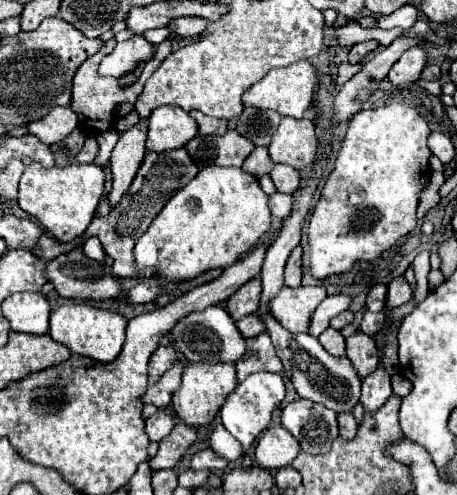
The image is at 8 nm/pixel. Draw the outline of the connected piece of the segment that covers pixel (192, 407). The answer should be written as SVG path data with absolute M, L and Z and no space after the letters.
M193 362L183 372L181 388L173 394L173 410L177 416L193 428L203 428L215 424L215 416L225 404L227 396L237 388L237 372L233 364L209 364L209 362Z

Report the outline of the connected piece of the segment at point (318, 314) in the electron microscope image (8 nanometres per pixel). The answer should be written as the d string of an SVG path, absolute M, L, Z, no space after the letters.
M335 294L335 296L327 296L315 310L311 326L309 326L309 334L311 336L319 336L331 322L333 316L345 312L351 304L351 296L349 294Z

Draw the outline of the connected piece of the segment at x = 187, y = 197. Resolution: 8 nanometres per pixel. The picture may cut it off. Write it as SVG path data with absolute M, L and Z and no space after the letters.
M205 166L163 206L163 212L155 216L135 244L137 274L151 270L161 280L183 282L207 270L223 270L235 264L269 232L271 210L267 200L257 178L241 168Z

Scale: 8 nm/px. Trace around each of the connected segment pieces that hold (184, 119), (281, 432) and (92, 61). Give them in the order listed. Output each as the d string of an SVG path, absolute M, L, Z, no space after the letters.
M159 106L151 112L147 150L167 152L185 146L197 134L195 120L177 106Z
M283 426L265 430L255 448L255 460L259 462L261 468L267 470L279 470L283 466L289 466L297 454L299 442Z
M167 38L167 40L163 40L163 42L157 46L155 56L145 64L145 68L143 68L139 80L137 80L133 86L129 86L129 88L119 88L119 82L117 82L115 78L101 78L101 76L97 74L99 62L101 62L111 50L113 50L113 40L105 42L105 46L103 46L97 54L93 54L91 58L87 58L87 60L79 66L79 70L77 70L75 78L73 78L73 100L71 100L71 108L77 112L77 116L79 116L83 122L89 122L89 126L93 126L95 132L105 132L105 130L115 122L115 118L117 118L117 108L119 108L123 102L135 104L135 96L139 96L139 92L143 90L145 82L147 82L147 80L151 78L151 74L161 66L161 60L171 54L171 40Z

